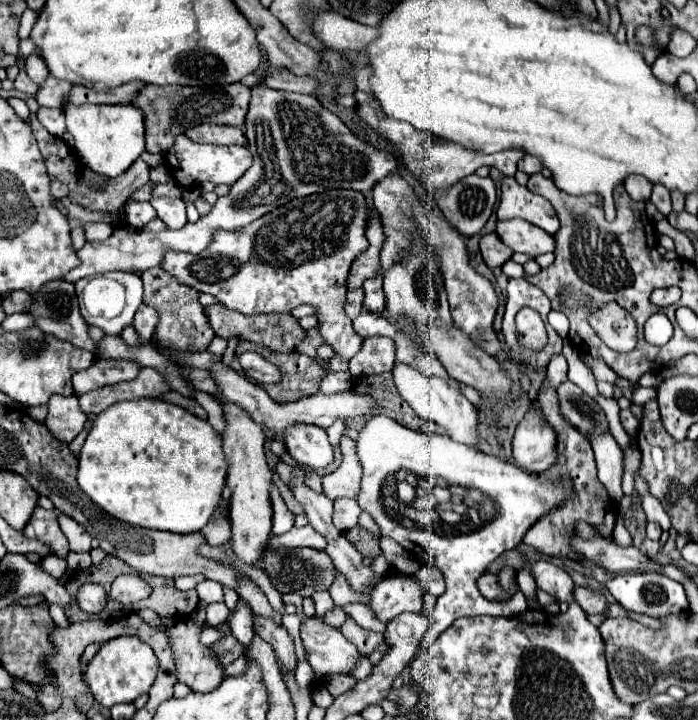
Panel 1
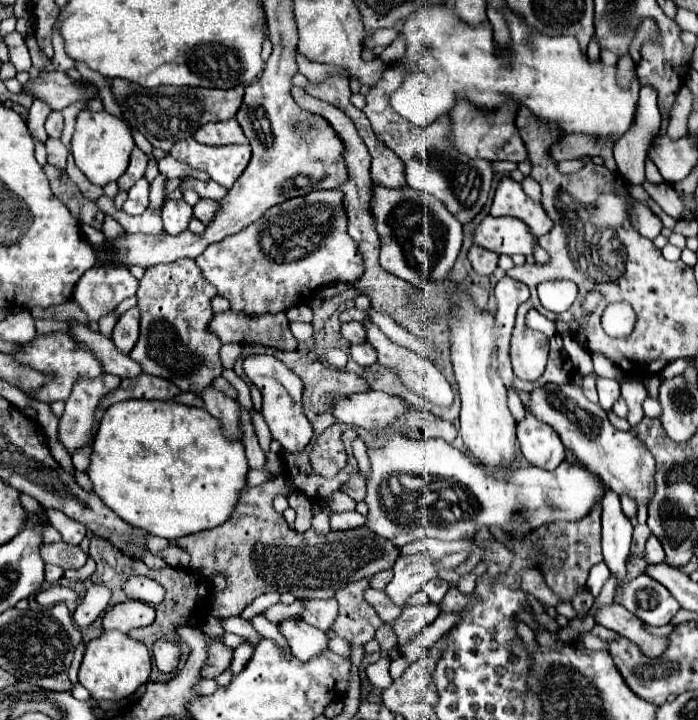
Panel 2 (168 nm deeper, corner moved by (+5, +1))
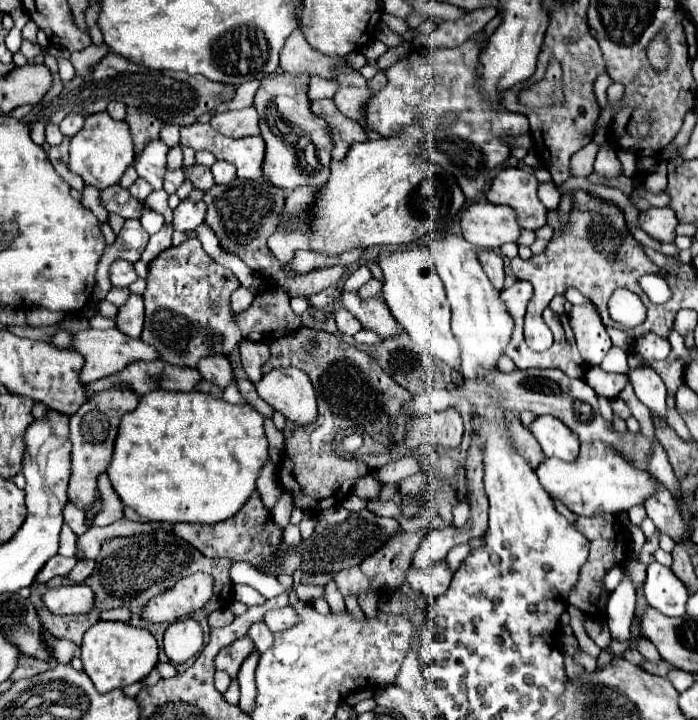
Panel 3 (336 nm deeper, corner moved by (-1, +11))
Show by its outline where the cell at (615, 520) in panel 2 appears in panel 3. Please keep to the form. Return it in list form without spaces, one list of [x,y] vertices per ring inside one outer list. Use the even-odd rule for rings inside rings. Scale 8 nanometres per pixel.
[[[625,574],[623,582],[611,592],[611,600],[607,604],[607,624],[611,630],[611,638],[617,642],[629,640],[629,628],[635,614],[635,590]]]

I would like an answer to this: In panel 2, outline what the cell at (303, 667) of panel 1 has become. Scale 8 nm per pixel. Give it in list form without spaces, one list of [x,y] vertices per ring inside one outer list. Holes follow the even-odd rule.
[[[259,614],[259,616],[255,616],[251,622],[253,622],[253,626],[255,626],[255,628],[265,636],[265,638],[271,638],[273,642],[277,642],[277,646],[281,646],[281,650],[285,650],[285,654],[291,652],[291,650],[289,650],[289,644],[285,642],[285,638],[279,636],[281,632],[277,630],[277,626],[273,626],[265,616]]]

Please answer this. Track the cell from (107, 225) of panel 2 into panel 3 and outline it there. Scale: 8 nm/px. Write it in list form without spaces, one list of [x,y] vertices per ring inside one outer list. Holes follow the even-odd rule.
[[[111,186],[101,190],[101,204],[105,206],[107,212],[115,212],[123,218],[139,218],[139,212],[143,212],[145,202],[139,202],[137,198],[133,198],[129,194],[129,190],[121,188],[121,186]]]

